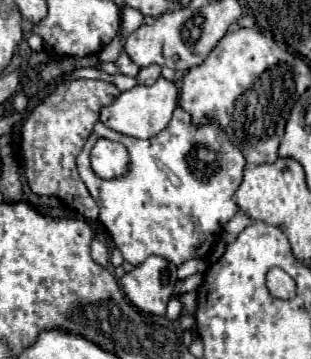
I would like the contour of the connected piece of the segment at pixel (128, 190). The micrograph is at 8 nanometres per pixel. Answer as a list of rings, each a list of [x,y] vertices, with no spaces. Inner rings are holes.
[[[178,106],[166,130],[148,140],[124,136],[98,122],[78,154],[76,166],[82,182],[100,208],[100,222],[108,228],[126,262],[138,266],[148,256],[156,254],[180,266],[190,258],[206,258],[228,220],[238,212],[232,194],[242,182],[246,158],[214,116],[206,116],[200,124],[194,124],[190,114]],[[98,138],[120,142],[128,148],[130,166],[122,176],[104,180],[94,174],[90,150]],[[198,146],[208,146],[216,152],[218,166],[214,170],[194,172],[196,158],[190,154],[194,154]]]

